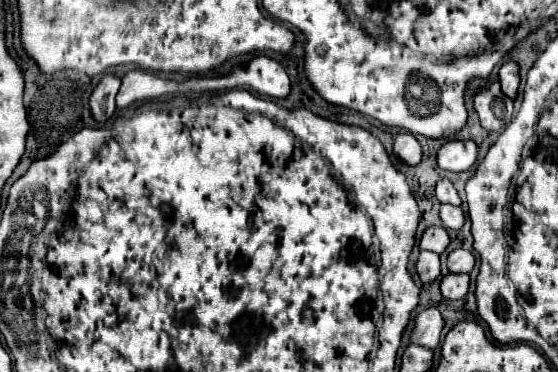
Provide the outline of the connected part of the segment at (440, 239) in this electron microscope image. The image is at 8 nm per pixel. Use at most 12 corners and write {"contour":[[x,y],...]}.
{"contour":[[428,227],[420,249],[442,253],[450,243],[444,227]]}

